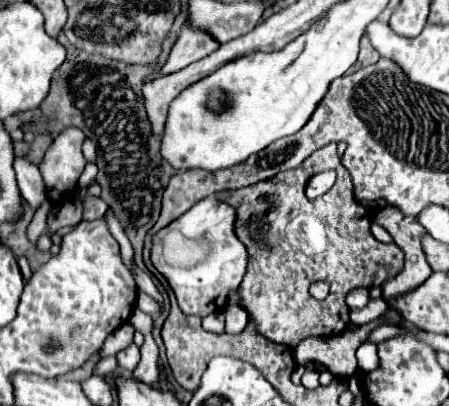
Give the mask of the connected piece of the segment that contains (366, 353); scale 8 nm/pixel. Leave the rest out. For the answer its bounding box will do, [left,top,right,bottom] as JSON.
[356,343,378,373]

